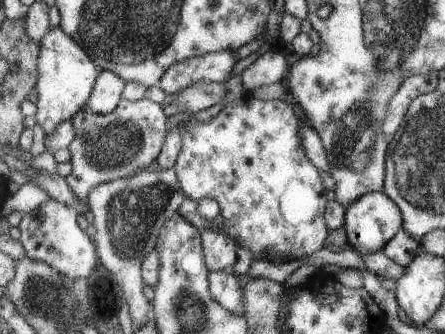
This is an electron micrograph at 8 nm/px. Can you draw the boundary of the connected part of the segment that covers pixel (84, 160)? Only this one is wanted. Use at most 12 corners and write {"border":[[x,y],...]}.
{"border":[[120,98],[69,119],[71,171],[86,204],[95,185],[148,169],[164,143],[162,106]]}

